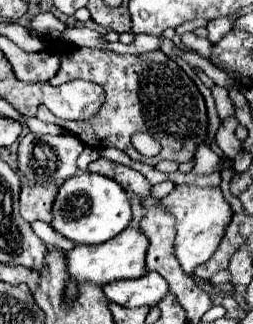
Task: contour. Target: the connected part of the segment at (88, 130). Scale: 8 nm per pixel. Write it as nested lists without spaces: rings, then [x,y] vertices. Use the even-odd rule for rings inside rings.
[[[72,49],[62,55],[60,71],[54,79],[50,79],[50,85],[62,85],[72,79],[98,83],[106,93],[102,109],[86,121],[62,121],[54,117],[44,105],[40,105],[36,117],[40,121],[60,125],[88,147],[116,147],[128,153],[134,161],[156,165],[164,159],[176,163],[192,161],[196,149],[206,143],[208,111],[204,97],[198,91],[196,83],[176,65],[176,61],[168,59],[168,55],[164,55],[162,51],[150,51],[142,55],[118,55],[106,49]],[[134,133],[150,133],[162,145],[162,151],[156,157],[140,155],[130,141]]]

